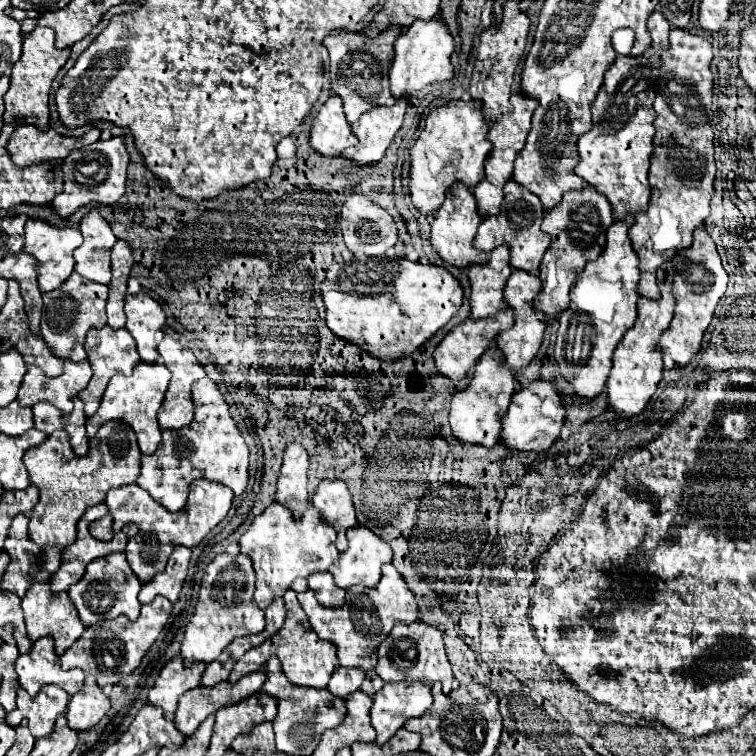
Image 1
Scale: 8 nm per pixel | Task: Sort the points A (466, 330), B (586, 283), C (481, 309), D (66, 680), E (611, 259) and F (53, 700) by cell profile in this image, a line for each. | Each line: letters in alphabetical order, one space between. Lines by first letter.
A
B E
C
D
F

